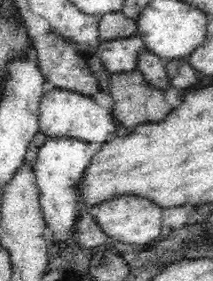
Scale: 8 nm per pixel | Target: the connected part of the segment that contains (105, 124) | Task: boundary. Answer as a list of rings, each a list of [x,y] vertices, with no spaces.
[[[55,87],[42,96],[39,105],[39,132],[28,146],[25,163],[27,167],[33,167],[37,162],[38,150],[47,138],[74,138],[100,147],[114,135],[116,124],[113,111],[99,105],[91,96]]]

